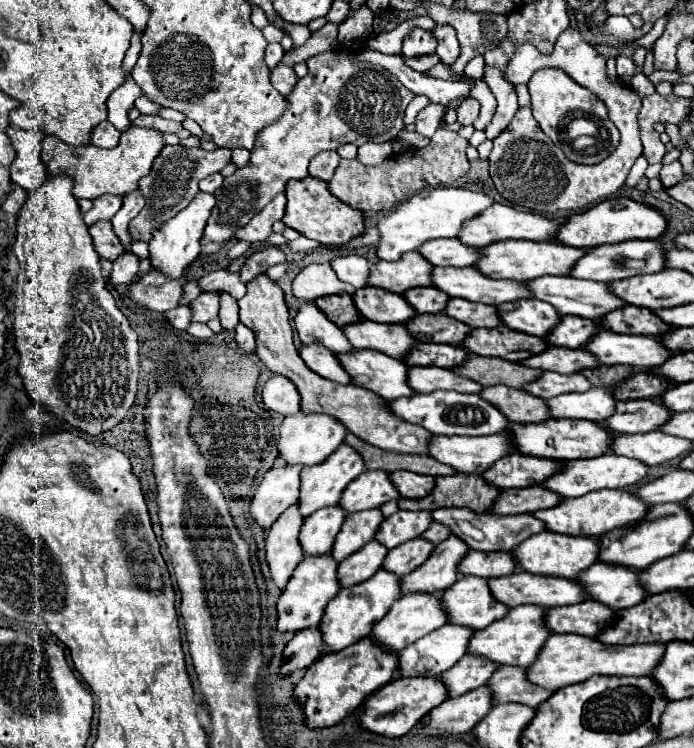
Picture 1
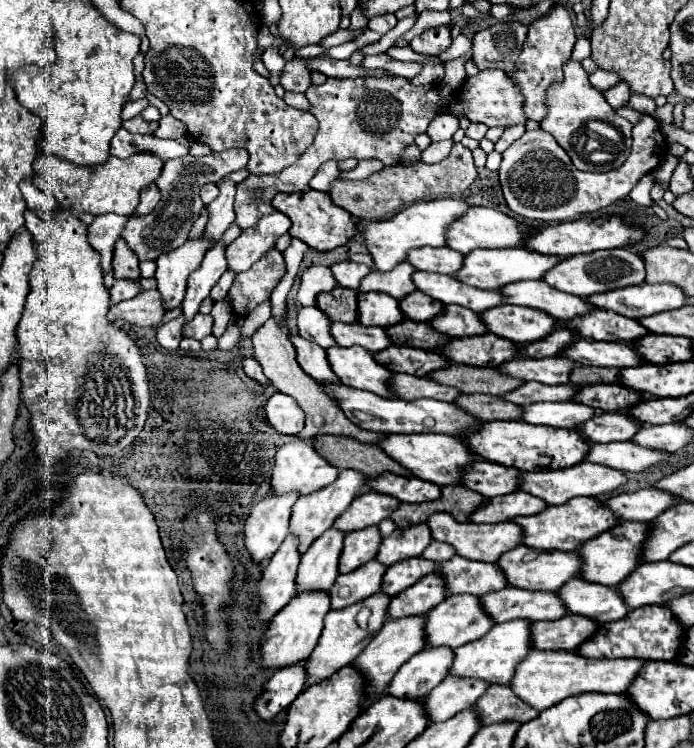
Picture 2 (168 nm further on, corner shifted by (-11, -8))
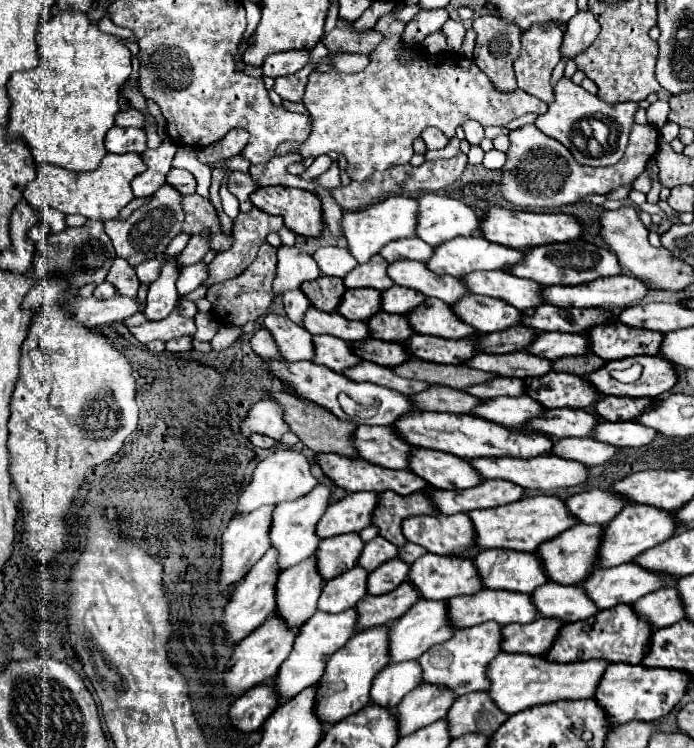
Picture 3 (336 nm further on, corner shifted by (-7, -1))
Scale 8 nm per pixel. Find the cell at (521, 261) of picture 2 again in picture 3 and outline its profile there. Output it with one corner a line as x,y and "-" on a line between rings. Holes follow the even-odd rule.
468,236
468,238
454,238
454,240
448,240
448,242
436,246
436,252
430,258
430,262
426,262
426,266
436,274
450,274
450,276
462,278
476,270
508,270
514,264
522,262
522,258
524,258
522,250
490,242
484,236
478,236
478,238

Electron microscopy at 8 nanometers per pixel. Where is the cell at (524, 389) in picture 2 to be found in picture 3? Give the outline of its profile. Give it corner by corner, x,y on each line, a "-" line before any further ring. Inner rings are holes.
494,378
486,384
470,386
466,392
478,398
498,398
498,396
522,396
526,394
524,380
520,378

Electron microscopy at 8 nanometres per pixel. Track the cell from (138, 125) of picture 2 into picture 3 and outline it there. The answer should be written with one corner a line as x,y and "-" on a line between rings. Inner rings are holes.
136,108
122,110
122,112
116,114
116,124
122,126
122,128
128,128
128,126
132,126
132,128
144,128
144,122
146,122
144,112
140,112

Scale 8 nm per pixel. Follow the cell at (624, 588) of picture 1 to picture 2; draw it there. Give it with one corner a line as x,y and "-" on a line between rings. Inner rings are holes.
580,577
566,581
556,595
568,613
588,617
596,623
608,623
628,615
628,607
614,587
588,583

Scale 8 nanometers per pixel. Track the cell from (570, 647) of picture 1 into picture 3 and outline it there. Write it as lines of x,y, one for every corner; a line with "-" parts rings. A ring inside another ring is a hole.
502,652
488,666
488,678
492,680
492,686
488,692
490,692
492,700
496,702
496,706
500,706
502,712
516,714
526,708
556,702
556,700
592,698
596,692
596,686
600,684
600,676
604,674
606,668
608,668
608,662
604,662
604,660
558,664
544,656

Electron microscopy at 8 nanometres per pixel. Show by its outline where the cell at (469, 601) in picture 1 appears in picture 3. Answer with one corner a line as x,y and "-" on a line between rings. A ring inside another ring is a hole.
418,600
402,618
394,620
390,626
390,662
404,662
420,658
430,646
442,644
456,634
456,628
450,626
452,620
448,618
448,602
436,600

